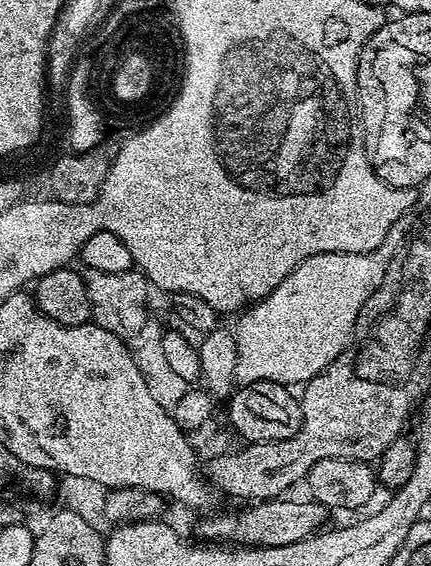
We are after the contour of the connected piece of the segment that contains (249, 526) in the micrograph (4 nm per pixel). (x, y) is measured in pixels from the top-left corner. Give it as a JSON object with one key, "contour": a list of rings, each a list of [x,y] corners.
{"contour":[[[305,498],[301,504],[288,499],[261,500],[240,506],[237,512],[216,512],[197,526],[197,537],[221,546],[290,546],[290,542],[302,542],[302,538],[316,535],[329,523],[329,509],[324,505],[311,498]]]}

